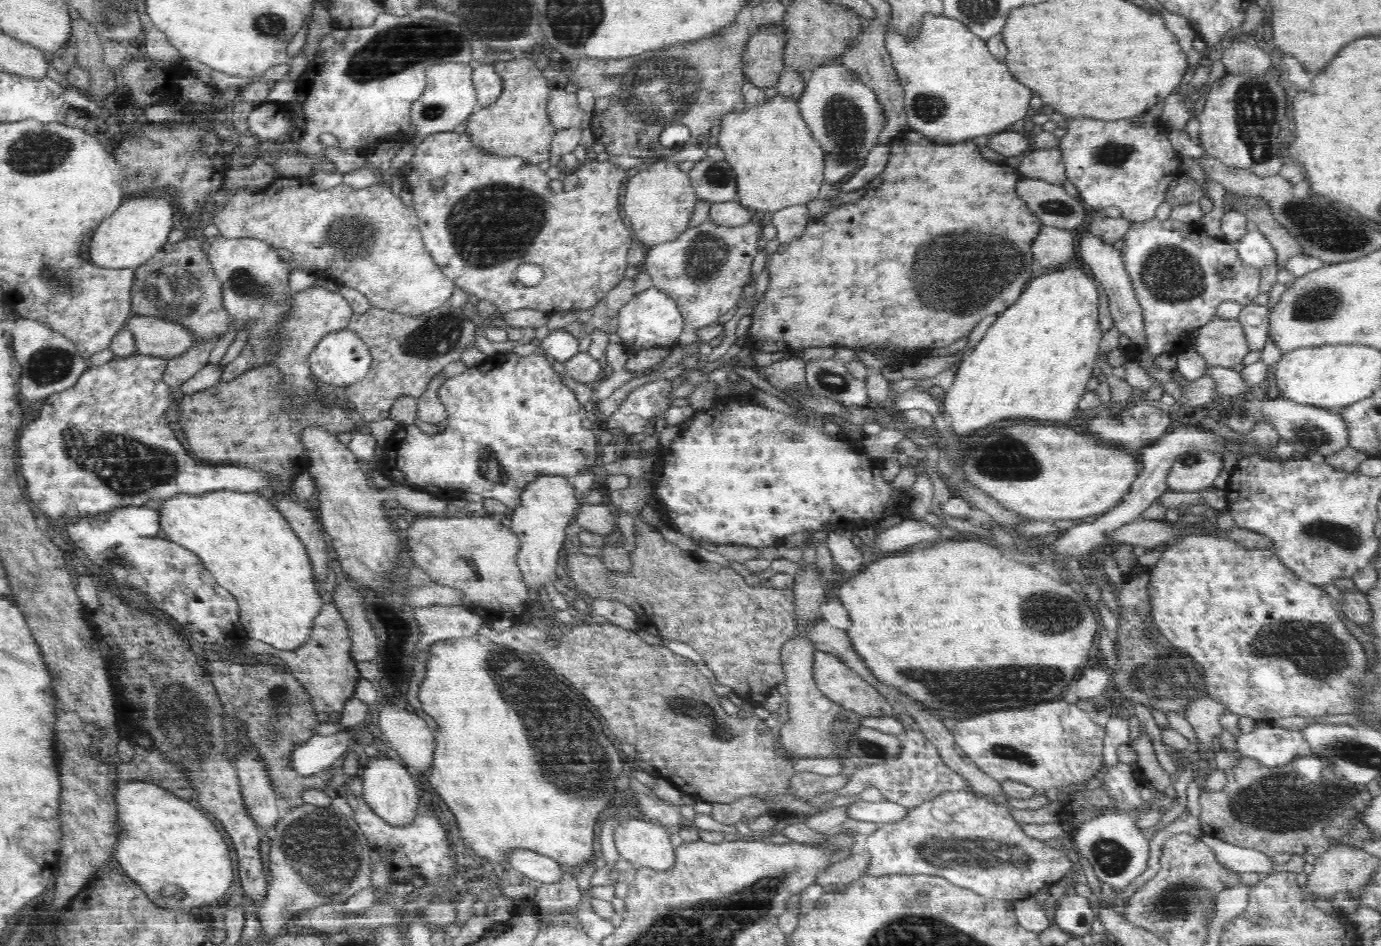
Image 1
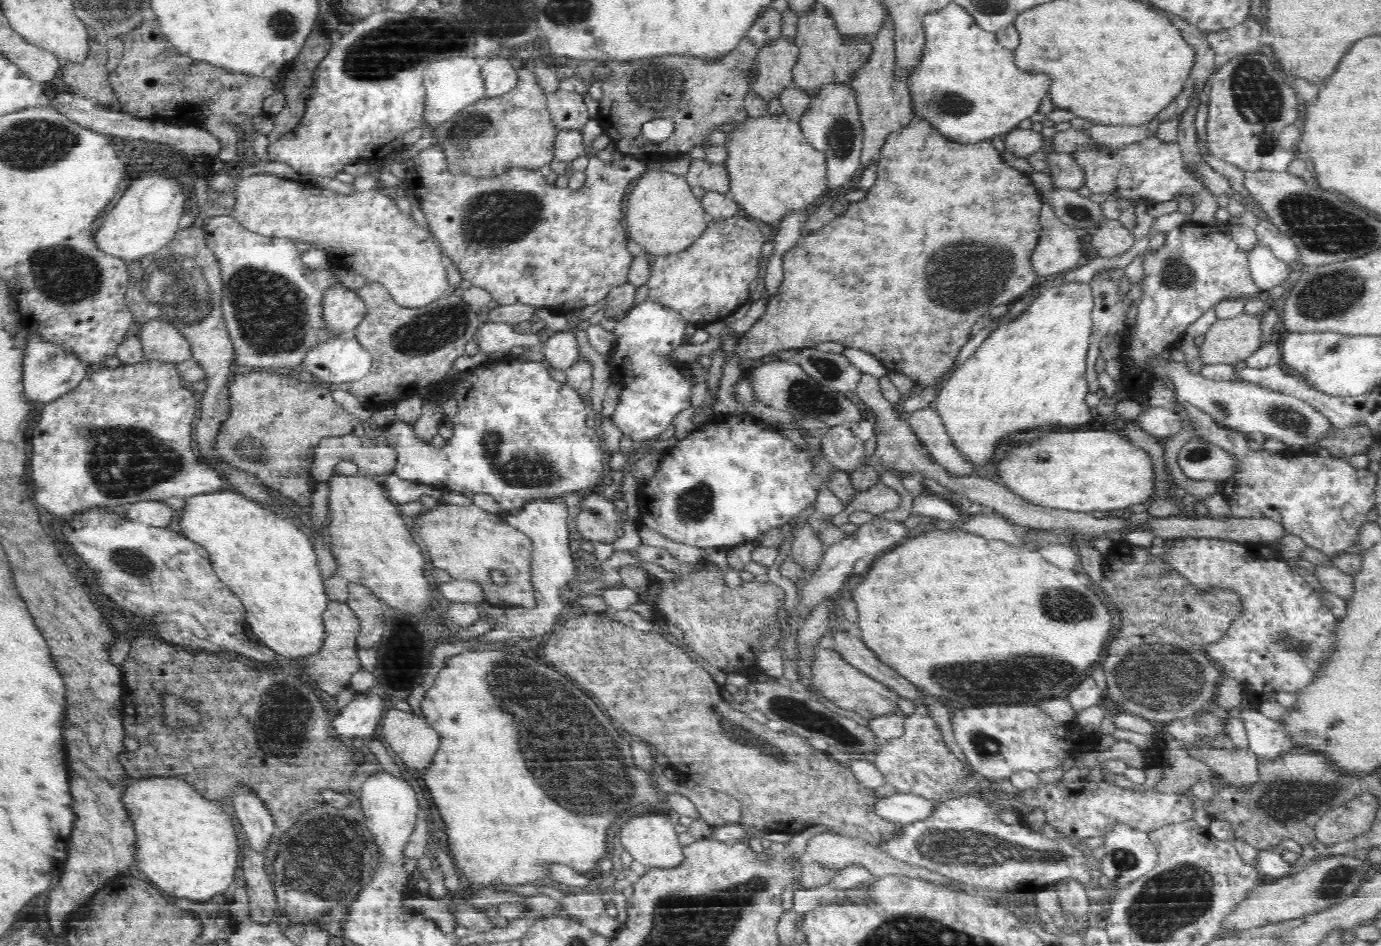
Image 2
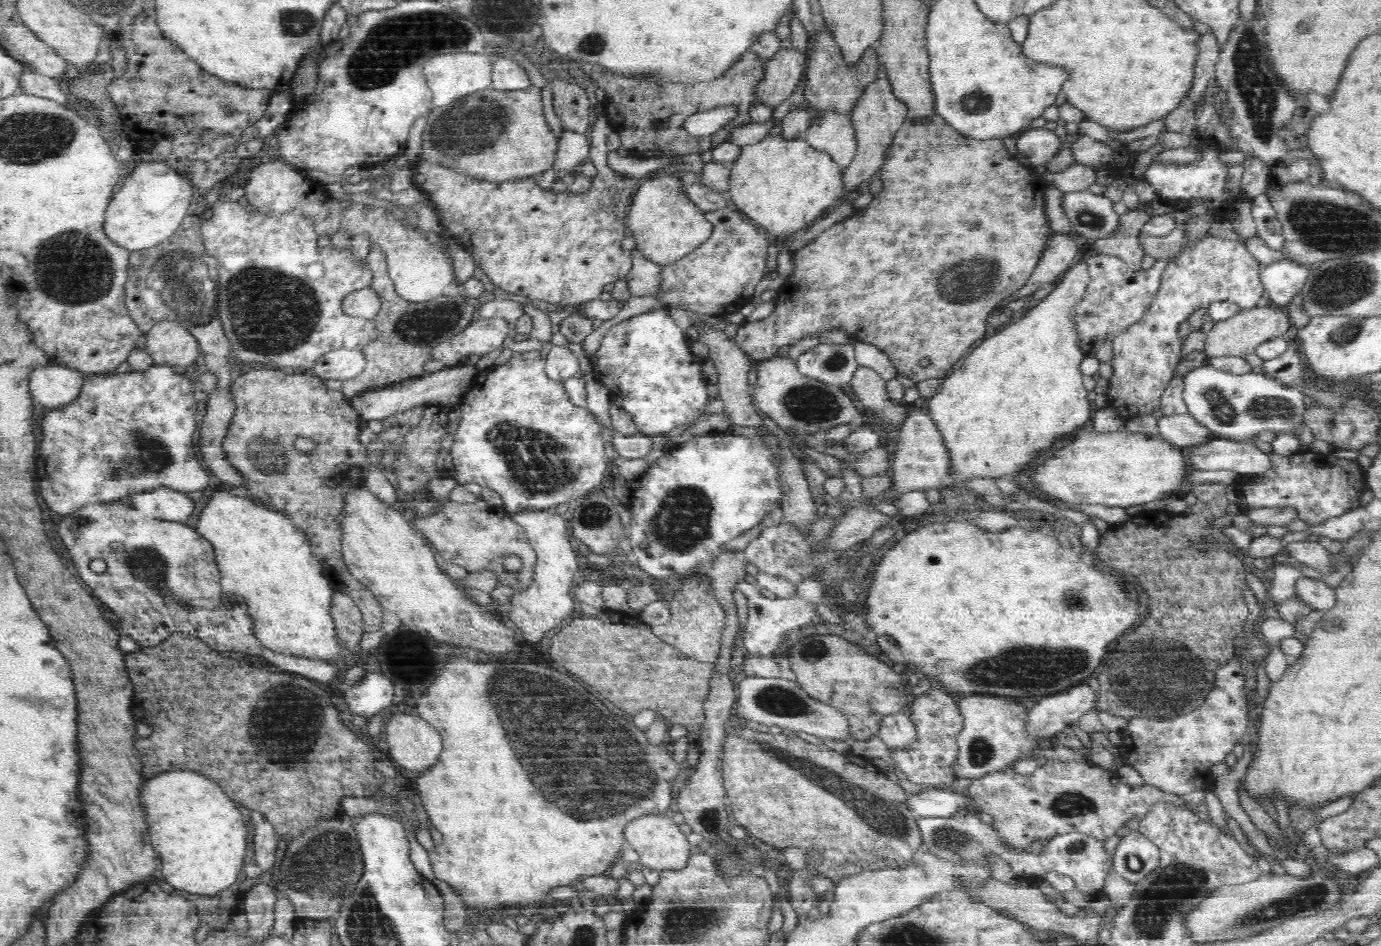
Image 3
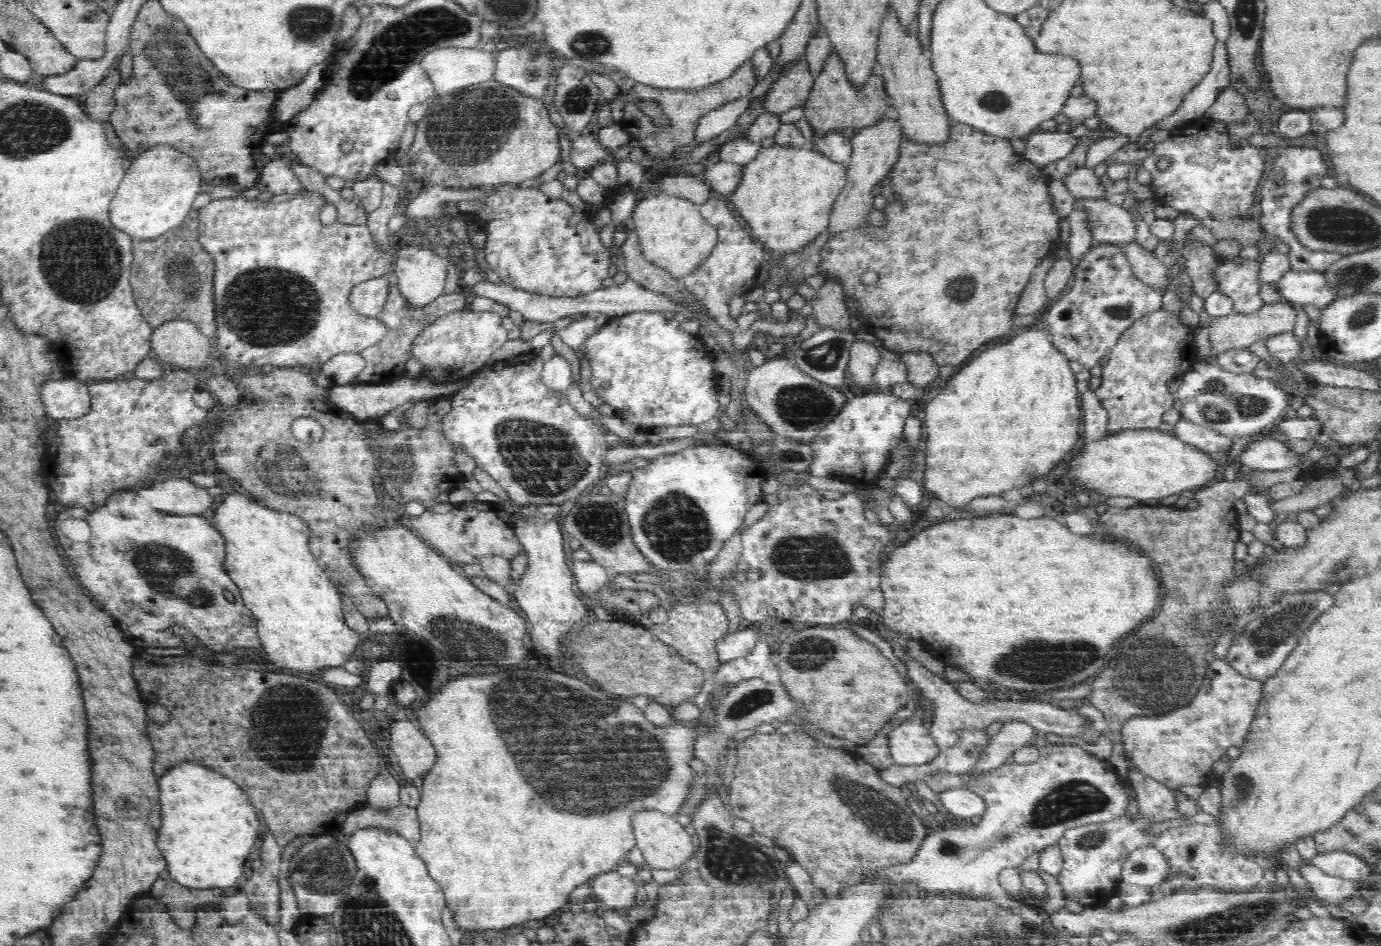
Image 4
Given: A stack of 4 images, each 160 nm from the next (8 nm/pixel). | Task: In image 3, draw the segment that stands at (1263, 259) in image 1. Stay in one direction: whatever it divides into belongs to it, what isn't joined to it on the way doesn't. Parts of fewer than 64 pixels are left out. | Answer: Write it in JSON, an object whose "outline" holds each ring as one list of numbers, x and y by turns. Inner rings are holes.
{"outline":[[1289,260,1263,267,1262,281,1270,303,1285,307,1290,304,1292,298,1303,293,1310,271,1307,265]]}

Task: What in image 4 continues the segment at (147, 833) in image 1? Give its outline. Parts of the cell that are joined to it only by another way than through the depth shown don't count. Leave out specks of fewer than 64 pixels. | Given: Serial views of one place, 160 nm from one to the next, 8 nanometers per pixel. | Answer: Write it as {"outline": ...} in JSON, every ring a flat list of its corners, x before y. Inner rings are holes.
{"outline":[[187,762,176,765,159,777,159,801,161,802,161,822,157,836,157,847,167,860,166,875,184,886,194,888,228,888,243,881,244,864,248,854,254,848,260,830,260,812,252,794,231,777,218,769,210,770,207,766]]}

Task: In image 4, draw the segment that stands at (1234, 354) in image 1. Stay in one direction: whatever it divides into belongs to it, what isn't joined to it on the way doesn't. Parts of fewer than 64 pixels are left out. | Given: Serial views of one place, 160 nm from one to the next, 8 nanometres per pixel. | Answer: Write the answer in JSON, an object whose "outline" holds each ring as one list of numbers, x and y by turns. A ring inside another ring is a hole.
{"outline":[[1286,300,1275,304,1266,303,1259,312,1252,315,1236,314,1214,317,1209,328,1209,341,1213,352,1216,354,1232,350,1234,348,1249,347,1264,336,1271,337,1283,332,1292,332,1296,328,1297,313,1295,306]]}

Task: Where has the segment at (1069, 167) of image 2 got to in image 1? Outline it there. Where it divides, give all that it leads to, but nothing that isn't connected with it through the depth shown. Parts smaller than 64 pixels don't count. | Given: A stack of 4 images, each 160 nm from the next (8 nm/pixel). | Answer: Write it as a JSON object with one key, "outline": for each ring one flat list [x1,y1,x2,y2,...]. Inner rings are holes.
{"outline":[[1059,147,1031,150,1025,154,1017,170,1023,177,1043,179,1058,185,1068,181]]}

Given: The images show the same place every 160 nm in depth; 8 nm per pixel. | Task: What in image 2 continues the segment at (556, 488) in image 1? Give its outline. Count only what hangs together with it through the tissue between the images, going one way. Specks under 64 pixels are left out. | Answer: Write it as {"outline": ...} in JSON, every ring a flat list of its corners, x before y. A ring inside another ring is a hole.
{"outline":[[560,500,560,502,535,501,528,503,519,511,513,512,507,516,507,523,514,528,521,530,527,534,533,542,533,563,531,583,535,590,536,604,532,608,526,605,511,605,506,612,506,624,502,628,493,628,492,631,482,635,479,639,475,638,472,646,477,646,479,642,499,642,505,643,509,641,530,640,538,634,549,633,562,620,564,616,563,610,566,601,563,599,563,590,567,586,567,582,576,577,577,568,581,562,575,562,570,551,570,536,568,532,568,507]]}

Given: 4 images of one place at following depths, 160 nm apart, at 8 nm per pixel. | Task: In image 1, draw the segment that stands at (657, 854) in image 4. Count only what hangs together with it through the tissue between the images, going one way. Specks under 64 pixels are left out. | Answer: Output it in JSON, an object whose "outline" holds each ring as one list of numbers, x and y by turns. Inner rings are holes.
{"outline":[[630,819,620,823,614,832,614,846,620,858,628,860,639,868,640,866,654,870,668,870,675,863,675,847,670,843,670,829,659,821]]}

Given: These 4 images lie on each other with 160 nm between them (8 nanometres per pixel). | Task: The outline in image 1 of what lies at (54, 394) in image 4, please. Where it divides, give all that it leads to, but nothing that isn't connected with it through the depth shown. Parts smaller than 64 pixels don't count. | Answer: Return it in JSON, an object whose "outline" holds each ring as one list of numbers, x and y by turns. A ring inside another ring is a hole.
{"outline":[[18,318,10,334,12,334,12,342,18,344,12,346,14,356,22,366,20,392,28,400,47,399,50,395,74,386,80,375,91,366,87,359,80,356,71,340,52,331,44,323,38,323,37,320]]}

